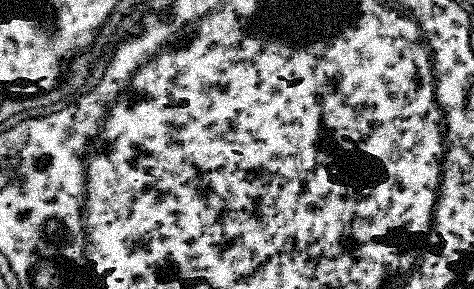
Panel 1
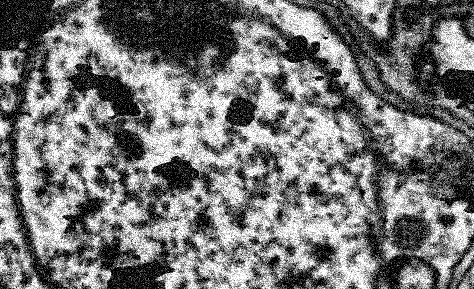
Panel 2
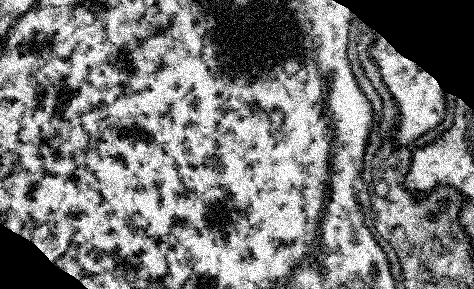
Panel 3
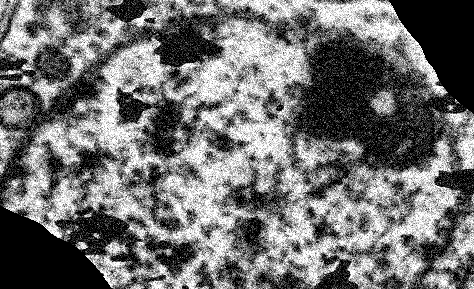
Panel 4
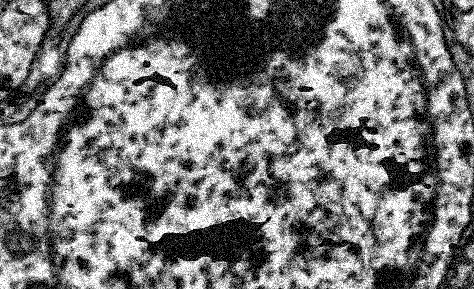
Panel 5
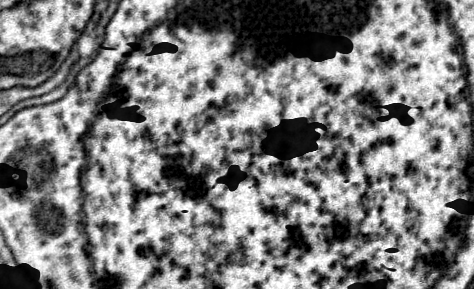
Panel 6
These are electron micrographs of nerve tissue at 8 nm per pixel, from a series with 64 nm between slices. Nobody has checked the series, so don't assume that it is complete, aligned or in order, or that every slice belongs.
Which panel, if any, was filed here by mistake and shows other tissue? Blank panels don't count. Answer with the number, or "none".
none

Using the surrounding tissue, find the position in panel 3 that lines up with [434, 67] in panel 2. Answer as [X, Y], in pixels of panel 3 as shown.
[409, 217]

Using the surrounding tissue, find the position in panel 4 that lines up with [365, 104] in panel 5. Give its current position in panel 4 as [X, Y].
[370, 244]

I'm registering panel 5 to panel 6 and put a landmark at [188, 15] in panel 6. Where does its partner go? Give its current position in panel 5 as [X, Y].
[147, 35]

